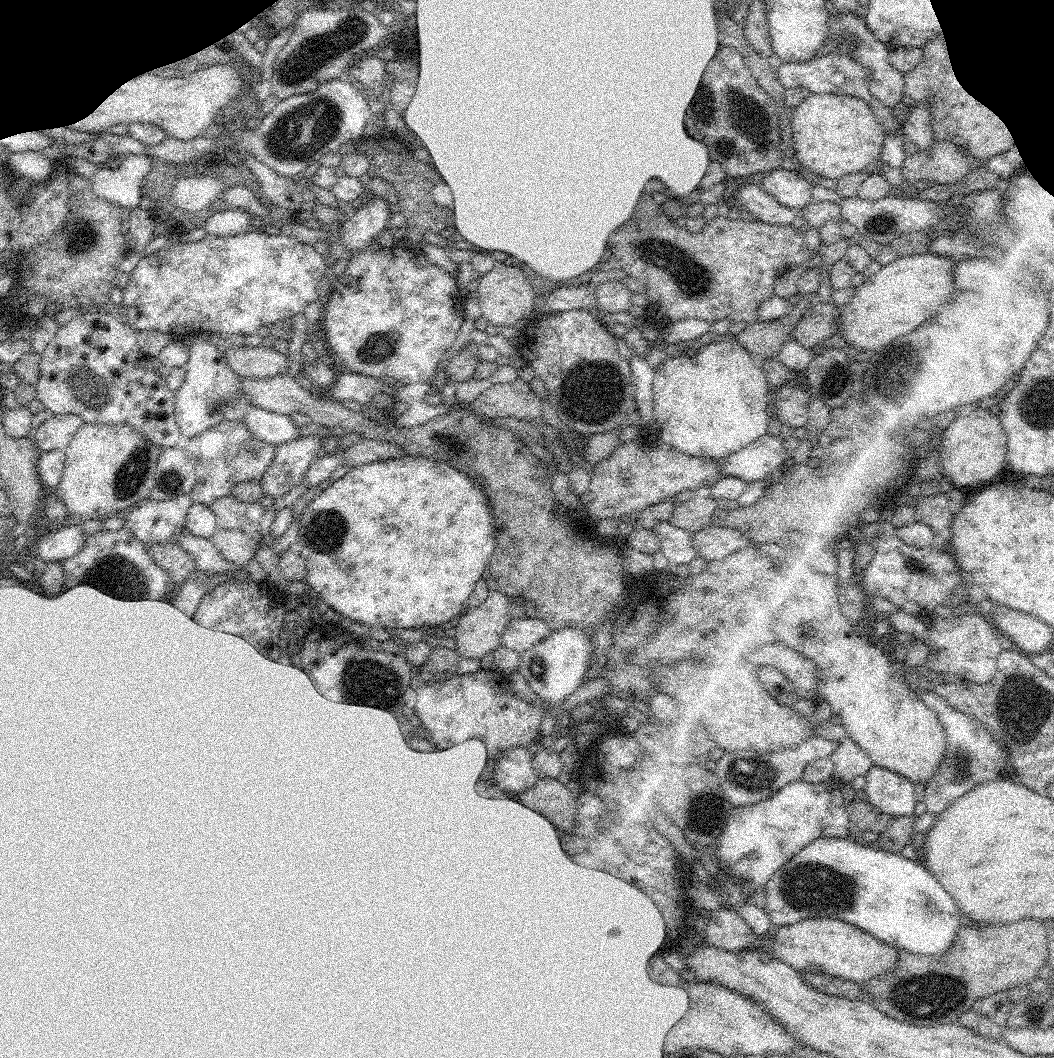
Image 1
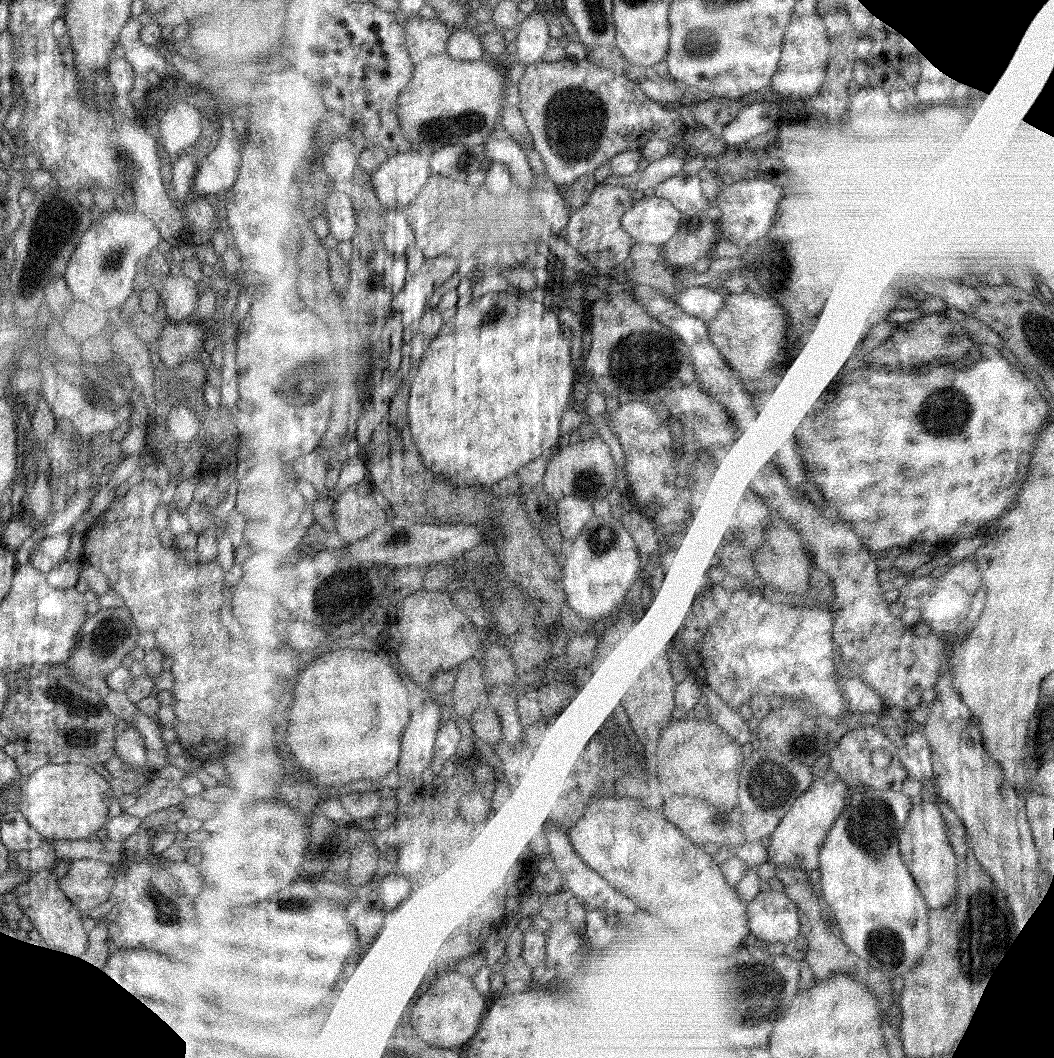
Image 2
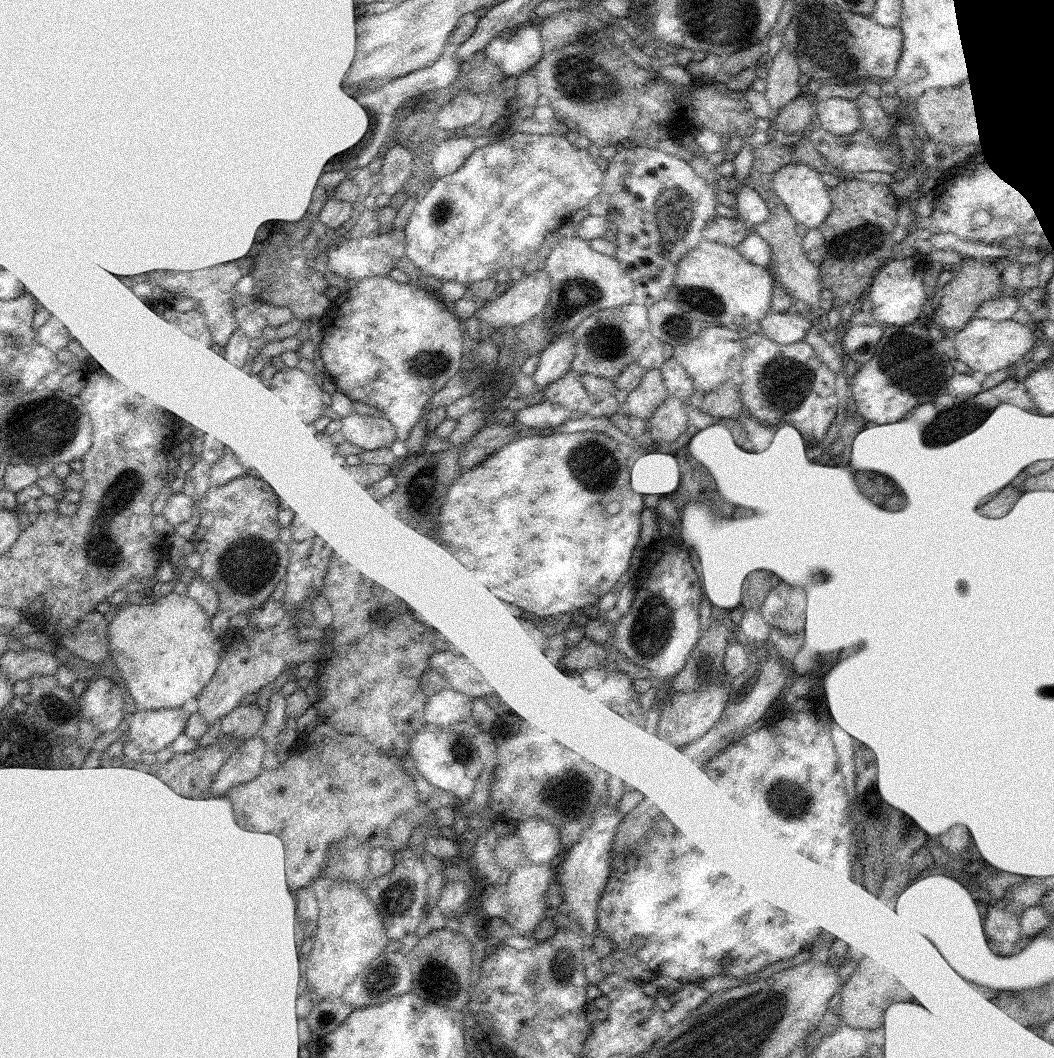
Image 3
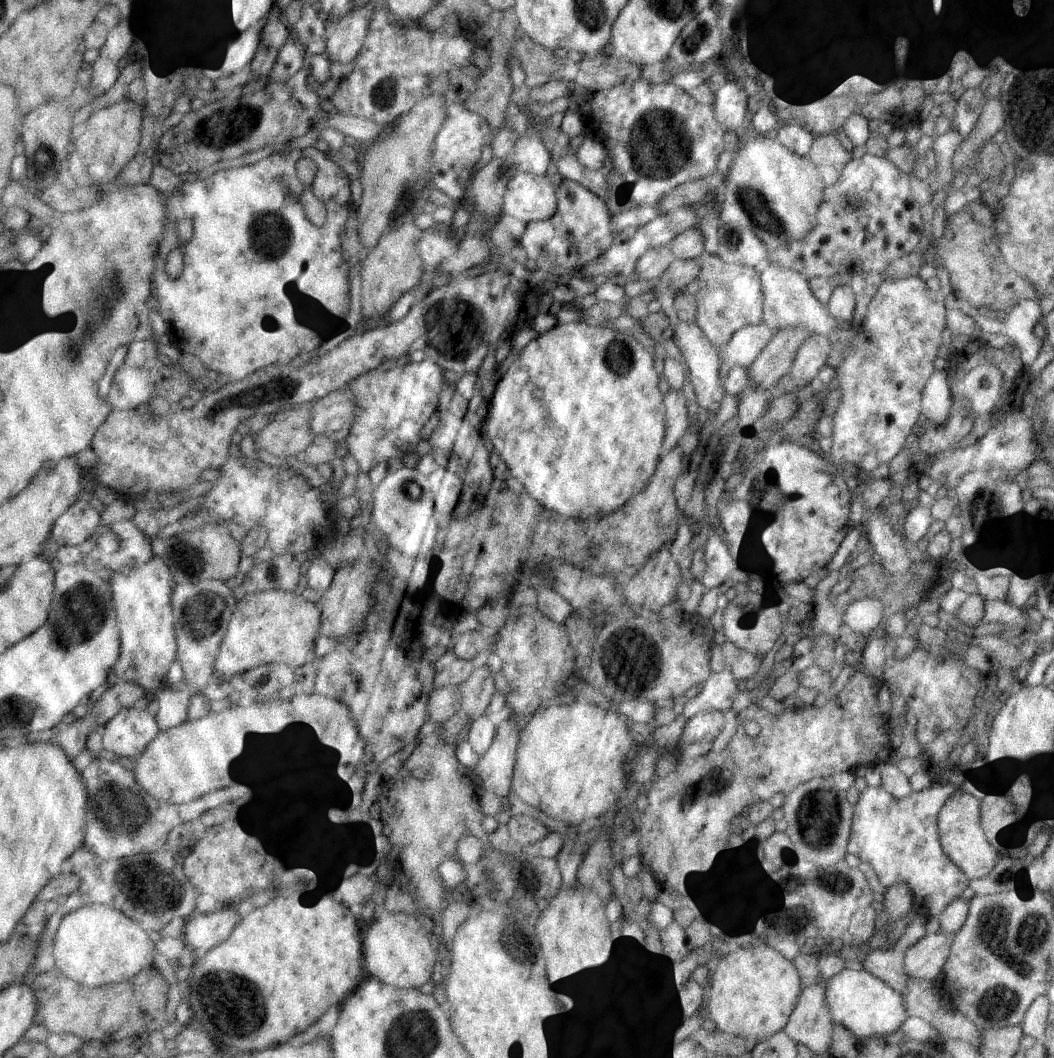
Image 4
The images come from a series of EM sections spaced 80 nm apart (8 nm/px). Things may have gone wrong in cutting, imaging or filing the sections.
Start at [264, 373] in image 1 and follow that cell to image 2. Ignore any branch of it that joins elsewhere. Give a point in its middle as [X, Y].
[339, 211]

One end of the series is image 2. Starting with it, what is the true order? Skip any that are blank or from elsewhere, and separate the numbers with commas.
2, 4, 1, 3

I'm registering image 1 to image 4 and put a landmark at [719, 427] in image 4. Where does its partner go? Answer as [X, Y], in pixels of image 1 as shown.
[345, 410]

